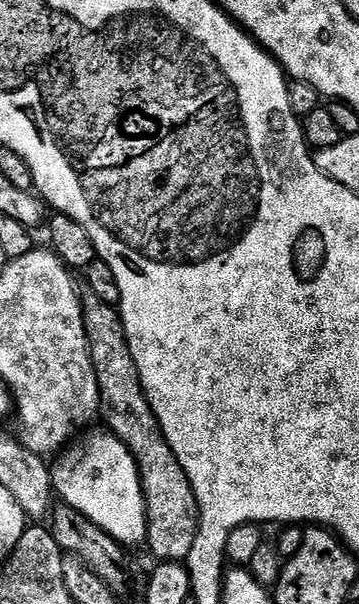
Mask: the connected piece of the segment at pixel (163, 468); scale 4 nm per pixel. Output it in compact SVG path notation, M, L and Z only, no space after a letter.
M96 296L86 297L84 304L85 326L89 330L89 344L93 349L93 362L97 365L101 384L103 414L109 417L108 429L129 445L141 467L141 479L145 483L146 501L149 504L147 546L153 549L157 560L181 562L188 559L201 527L201 508L193 485L170 448L169 441L161 433L161 426L157 423L141 383L135 350L125 330L120 309Z

